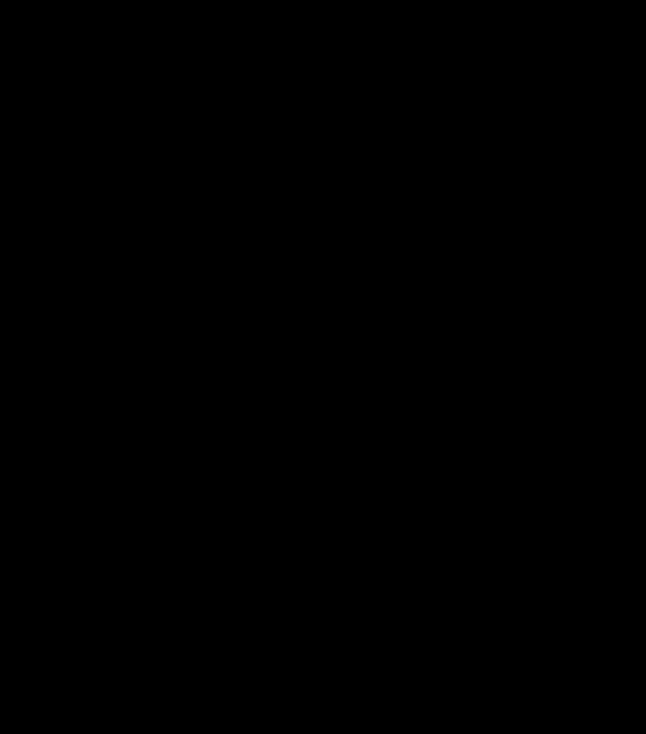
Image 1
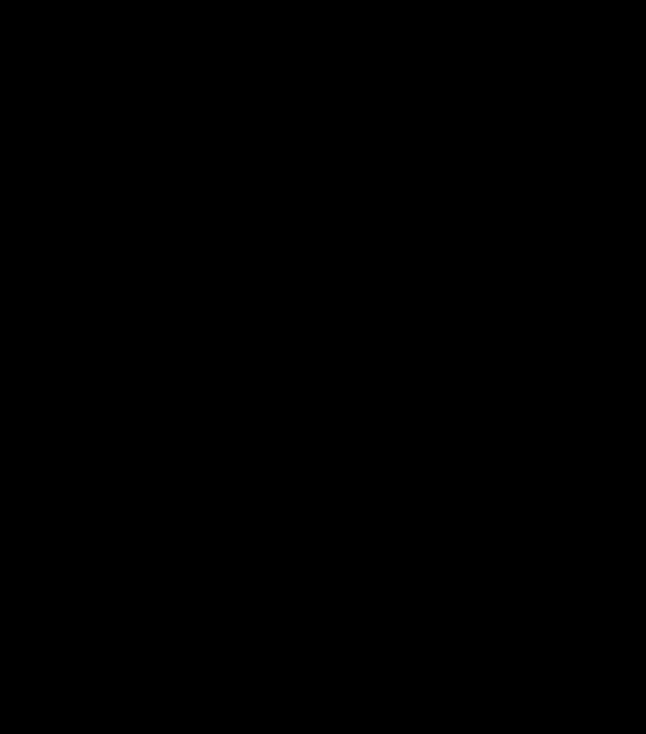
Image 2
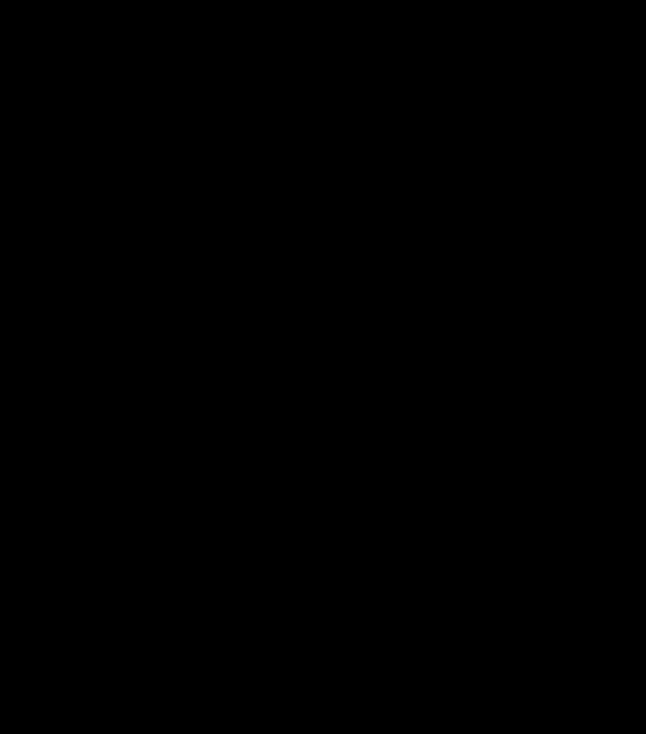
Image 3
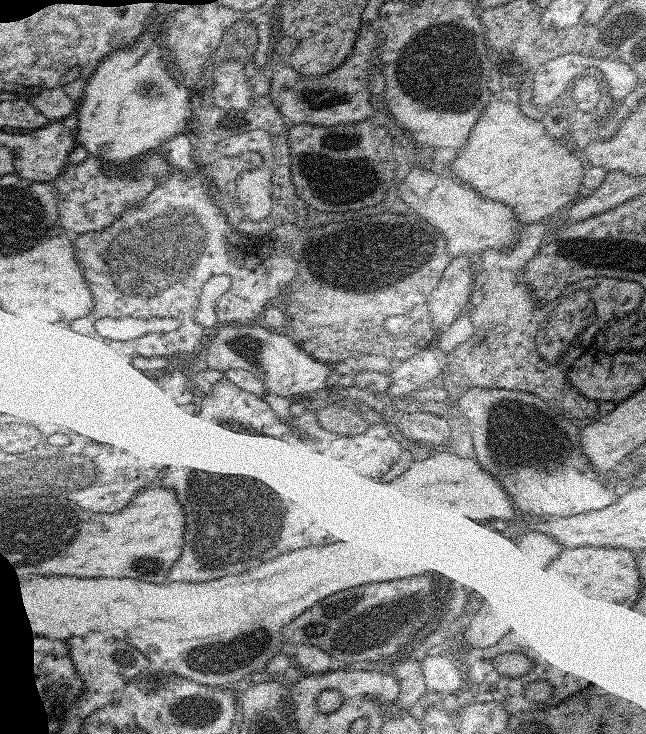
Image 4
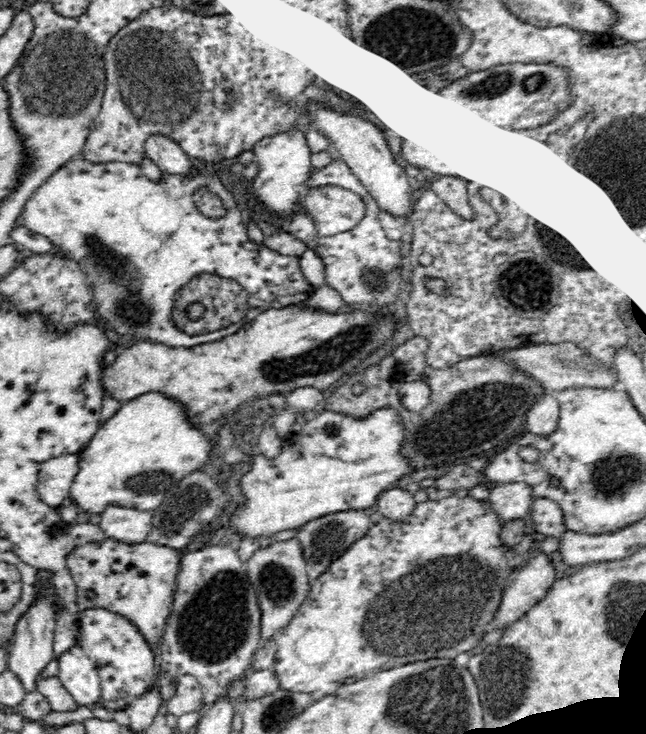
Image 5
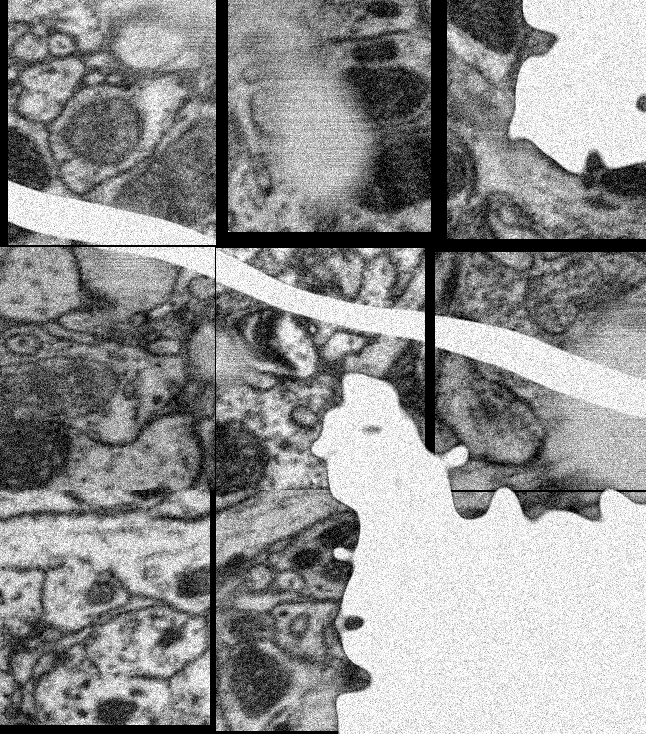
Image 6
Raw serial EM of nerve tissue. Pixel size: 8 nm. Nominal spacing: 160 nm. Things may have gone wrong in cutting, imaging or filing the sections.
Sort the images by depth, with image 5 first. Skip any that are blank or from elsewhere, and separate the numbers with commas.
5, 6, 4

